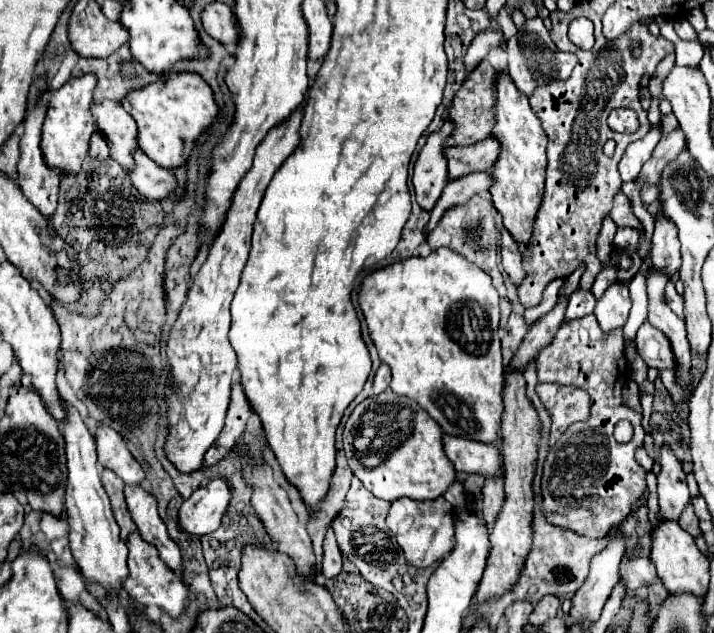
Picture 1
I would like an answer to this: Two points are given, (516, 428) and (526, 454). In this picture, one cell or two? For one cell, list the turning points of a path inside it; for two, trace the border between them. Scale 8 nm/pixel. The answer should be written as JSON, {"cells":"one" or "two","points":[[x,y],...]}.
{"cells":"one","points":[[522,454]]}

